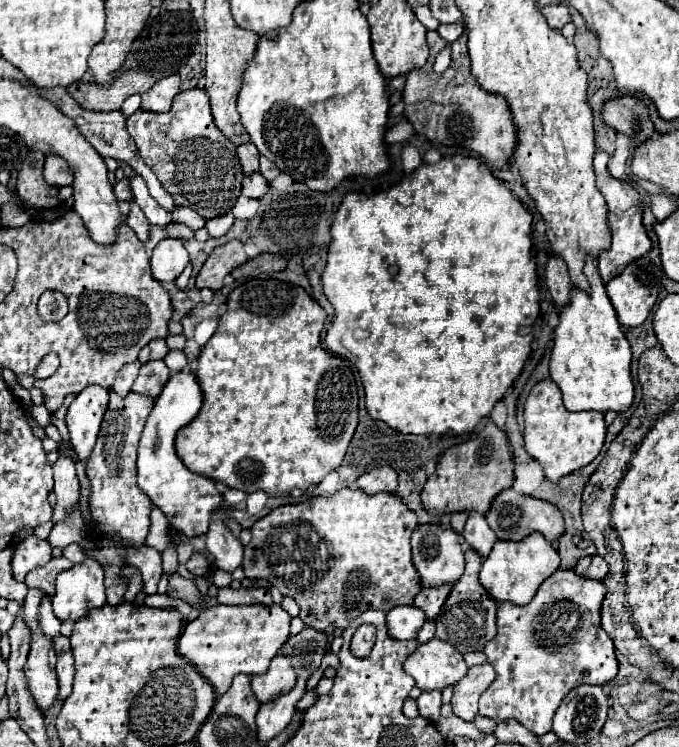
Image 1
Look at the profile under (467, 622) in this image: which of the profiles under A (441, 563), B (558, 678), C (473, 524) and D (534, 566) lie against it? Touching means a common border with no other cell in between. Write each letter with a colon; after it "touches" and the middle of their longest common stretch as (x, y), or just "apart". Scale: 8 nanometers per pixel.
A: touches (464, 568)
B: touches (496, 627)
C: touches (475, 551)
D: touches (484, 586)

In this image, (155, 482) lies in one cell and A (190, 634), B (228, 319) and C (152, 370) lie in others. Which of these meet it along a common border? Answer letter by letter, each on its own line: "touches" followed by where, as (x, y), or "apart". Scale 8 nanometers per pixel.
A: apart
B: touches (184, 426)
C: touches (164, 387)

